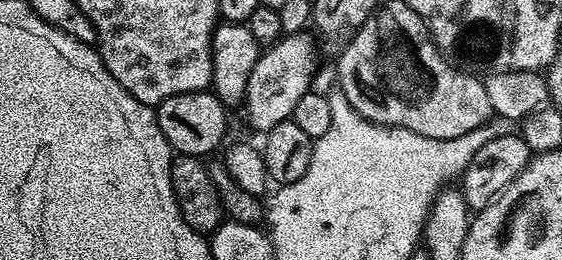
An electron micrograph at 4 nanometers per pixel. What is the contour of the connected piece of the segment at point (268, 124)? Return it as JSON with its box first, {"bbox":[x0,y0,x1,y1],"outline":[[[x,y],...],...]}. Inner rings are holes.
{"bbox":[242,33,314,133],"outline":[[[304,33],[283,36],[259,54],[242,102],[249,125],[259,133],[268,132],[291,118],[296,102],[311,88],[310,67],[314,61],[314,49],[307,37]]]}

